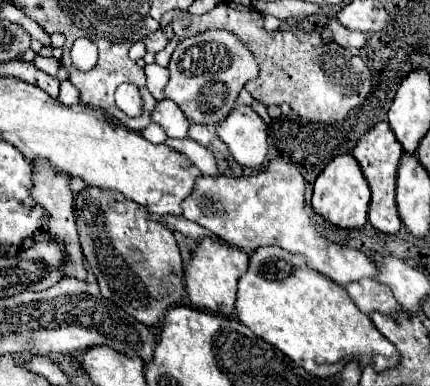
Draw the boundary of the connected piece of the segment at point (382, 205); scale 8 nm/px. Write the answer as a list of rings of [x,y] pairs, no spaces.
[[[378,122],[374,128],[370,128],[354,148],[354,158],[358,160],[366,180],[370,184],[370,190],[372,190],[372,198],[370,198],[370,206],[368,206],[368,220],[374,228],[378,228],[380,232],[386,232],[386,234],[396,234],[402,226],[398,208],[396,208],[396,194],[394,194],[396,170],[398,170],[402,154],[404,154],[404,150],[400,148],[400,142],[396,140],[388,122]]]

